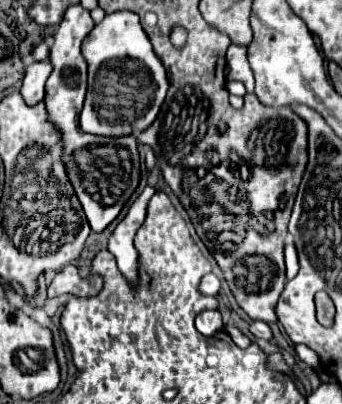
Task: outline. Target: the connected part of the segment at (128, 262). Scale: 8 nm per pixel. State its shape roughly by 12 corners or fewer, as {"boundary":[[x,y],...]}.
{"boundary":[[153,187],[129,207],[109,237],[107,249],[119,271],[135,281],[133,237],[145,221]]}

